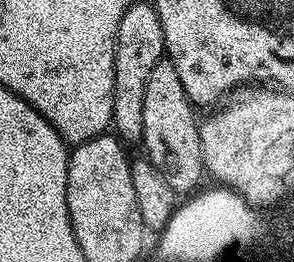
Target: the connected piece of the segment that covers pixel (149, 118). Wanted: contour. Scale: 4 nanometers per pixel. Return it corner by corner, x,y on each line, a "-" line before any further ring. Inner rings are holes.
163,58
156,66
152,66
152,74
148,74
148,86
144,90
144,130
142,131
141,147
146,147
145,159
156,166
160,178
172,186
175,194
190,194
202,183
204,169
202,166
202,143
200,142
199,117
194,117
195,105
190,103
184,90
184,82
180,82
180,74
176,74
176,66
172,66
169,58

